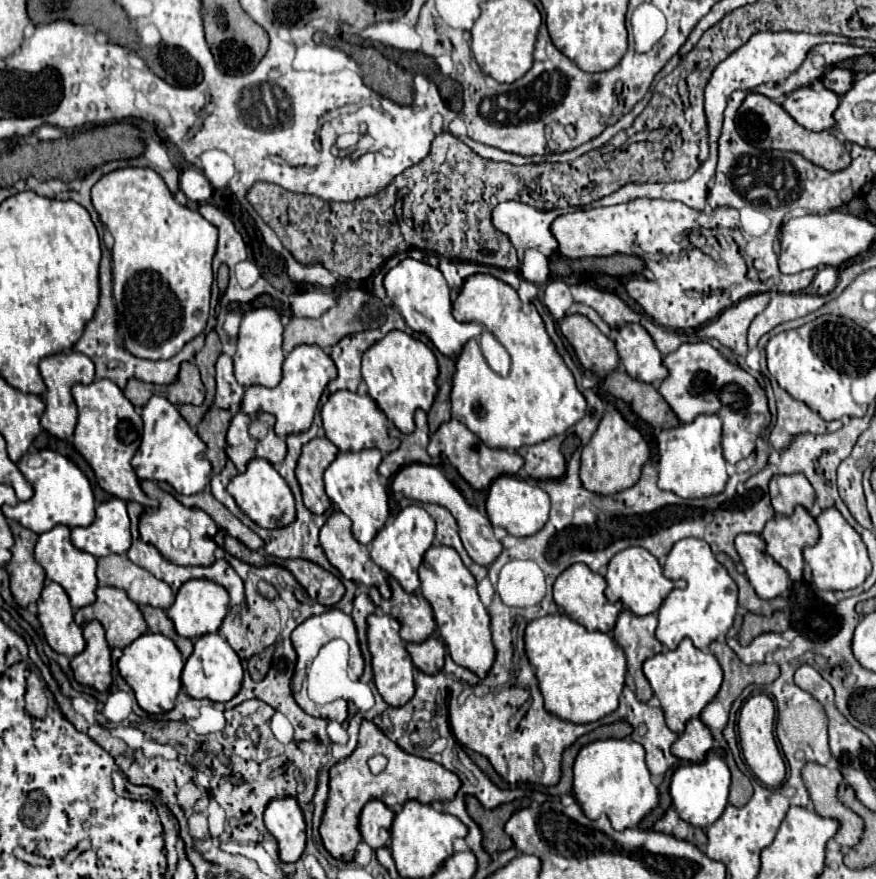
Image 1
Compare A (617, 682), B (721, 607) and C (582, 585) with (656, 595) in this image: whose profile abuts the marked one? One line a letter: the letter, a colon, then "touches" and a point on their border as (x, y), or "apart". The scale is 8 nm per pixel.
A: apart
B: touches (670, 591)
C: touches (605, 594)

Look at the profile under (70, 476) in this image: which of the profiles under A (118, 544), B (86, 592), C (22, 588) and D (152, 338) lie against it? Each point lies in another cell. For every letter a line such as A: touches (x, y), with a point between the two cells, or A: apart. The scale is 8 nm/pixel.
A: touches (87, 524)
B: touches (55, 526)
C: touches (24, 526)
D: apart

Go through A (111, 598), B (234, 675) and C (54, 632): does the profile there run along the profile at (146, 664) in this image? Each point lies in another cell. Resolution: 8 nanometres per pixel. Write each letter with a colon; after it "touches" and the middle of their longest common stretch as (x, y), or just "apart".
A: touches (133, 640)
B: touches (180, 675)
C: apart

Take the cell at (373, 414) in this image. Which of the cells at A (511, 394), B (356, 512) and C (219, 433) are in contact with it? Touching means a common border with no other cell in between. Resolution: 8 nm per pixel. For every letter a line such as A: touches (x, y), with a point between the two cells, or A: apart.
A: apart
B: touches (363, 450)
C: apart

